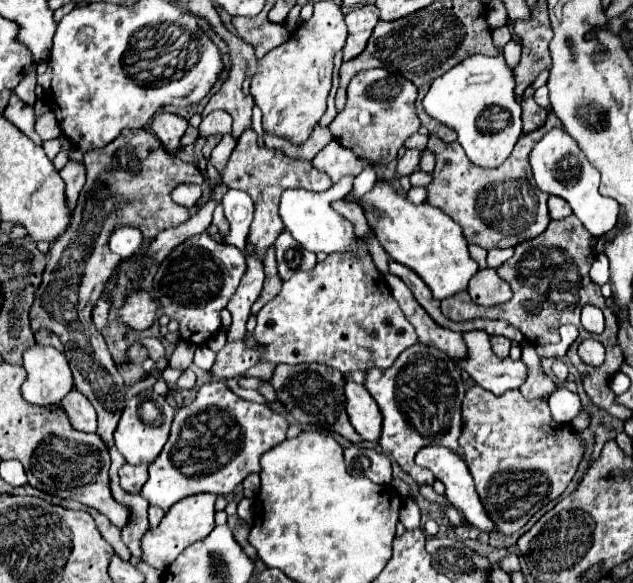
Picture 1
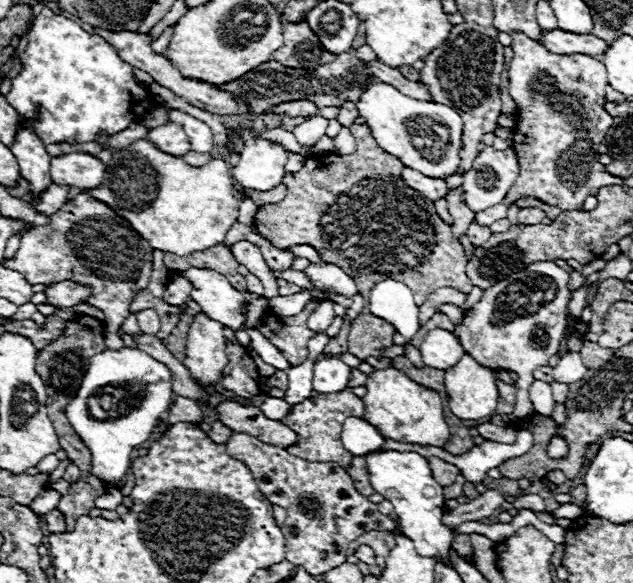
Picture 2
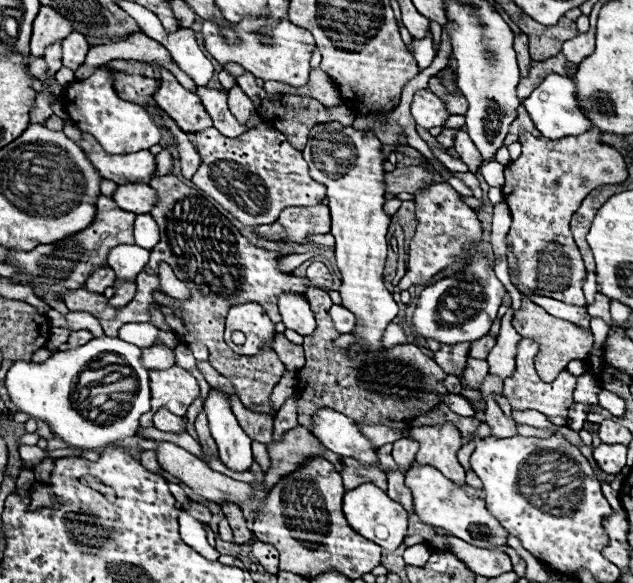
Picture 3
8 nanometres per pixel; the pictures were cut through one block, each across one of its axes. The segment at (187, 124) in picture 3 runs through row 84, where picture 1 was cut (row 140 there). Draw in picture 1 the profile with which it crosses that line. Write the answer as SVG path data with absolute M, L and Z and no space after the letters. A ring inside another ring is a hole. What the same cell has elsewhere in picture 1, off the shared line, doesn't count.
M164 110L156 112L154 122L152 122L152 132L156 134L156 138L162 142L162 146L170 152L176 154L178 150L182 150L182 136L188 128L188 122L176 114L168 114Z

